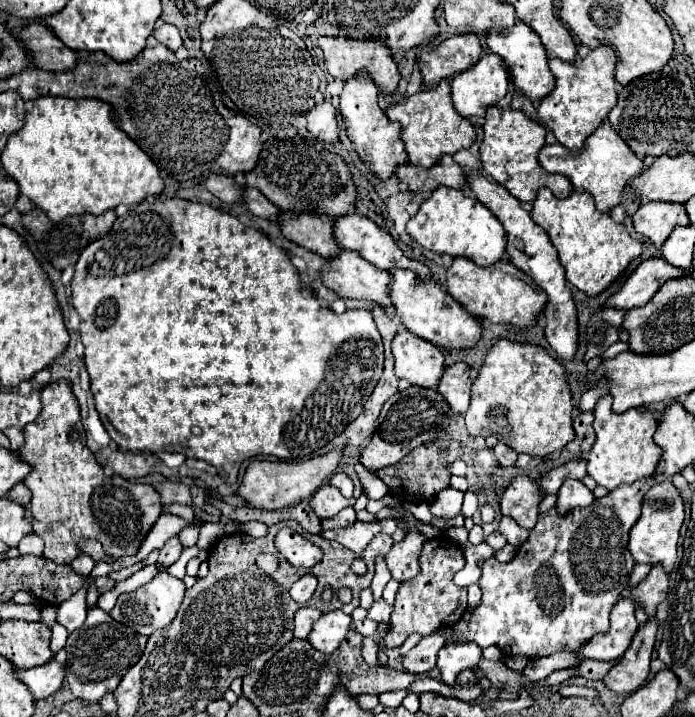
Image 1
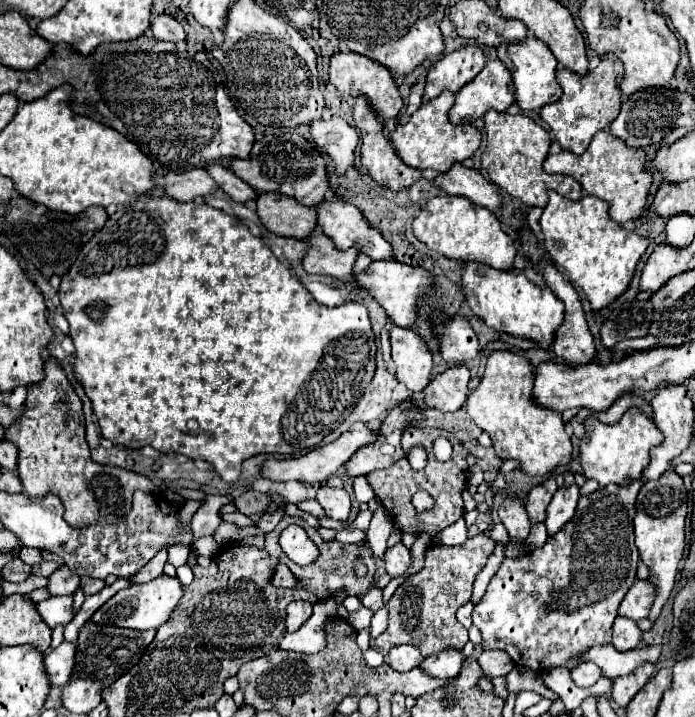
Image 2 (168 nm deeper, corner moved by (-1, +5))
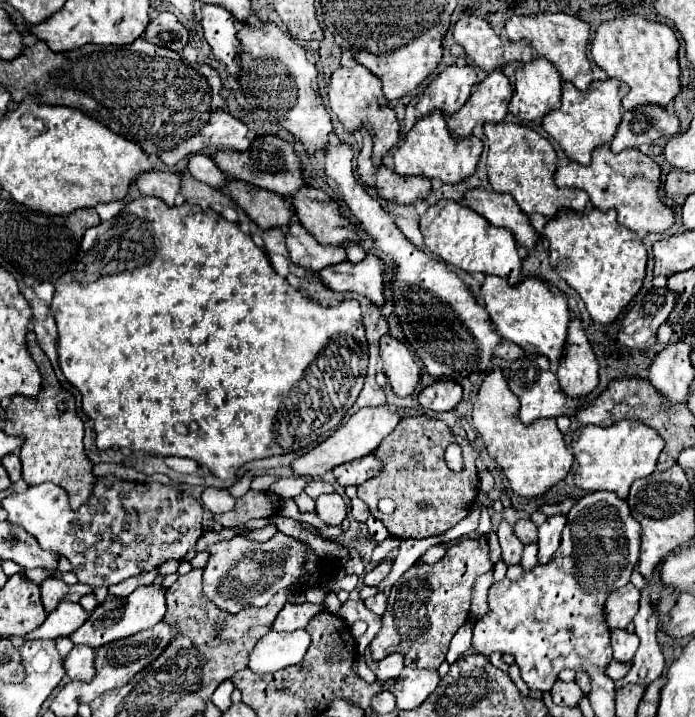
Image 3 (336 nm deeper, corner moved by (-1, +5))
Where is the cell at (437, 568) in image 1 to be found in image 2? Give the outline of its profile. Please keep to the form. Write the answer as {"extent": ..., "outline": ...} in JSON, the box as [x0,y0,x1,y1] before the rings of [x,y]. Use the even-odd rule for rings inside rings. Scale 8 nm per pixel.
{"extent":[374,534,494,656],"outline":[[[486,534],[468,538],[460,546],[430,546],[426,566],[420,574],[408,576],[388,602],[388,628],[374,640],[378,650],[388,652],[398,644],[414,644],[422,656],[434,656],[446,648],[462,648],[468,630],[456,620],[456,610],[470,600],[472,582],[494,552],[494,540]]]}

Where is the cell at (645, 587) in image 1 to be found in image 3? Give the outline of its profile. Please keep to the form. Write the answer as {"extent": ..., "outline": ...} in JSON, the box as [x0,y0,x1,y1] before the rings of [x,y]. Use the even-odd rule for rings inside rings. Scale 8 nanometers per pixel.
{"extent":[606,584,640,628],"outline":[[[634,584],[614,590],[606,600],[606,622],[610,628],[626,628],[638,612],[640,590]]]}

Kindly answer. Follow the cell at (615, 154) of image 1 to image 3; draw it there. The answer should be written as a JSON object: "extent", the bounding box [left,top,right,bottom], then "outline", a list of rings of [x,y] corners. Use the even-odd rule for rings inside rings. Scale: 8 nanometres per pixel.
{"extent":[554,144,674,232],"outline":[[[602,144],[594,150],[592,162],[584,168],[578,162],[568,162],[564,166],[558,166],[554,180],[558,186],[574,186],[580,190],[586,190],[590,196],[590,202],[598,210],[610,210],[614,208],[618,212],[618,222],[632,232],[666,232],[674,224],[674,212],[668,208],[660,194],[660,166],[646,154],[642,154],[636,148],[624,150],[620,154],[612,152],[608,144]]]}

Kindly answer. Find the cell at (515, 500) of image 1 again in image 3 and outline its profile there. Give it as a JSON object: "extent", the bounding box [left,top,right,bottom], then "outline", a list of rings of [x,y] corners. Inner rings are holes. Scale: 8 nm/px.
{"extent":[496,520,524,564],"outline":[[[502,520],[500,526],[498,526],[498,530],[496,530],[496,534],[498,534],[500,546],[502,546],[502,558],[504,558],[504,562],[506,564],[518,564],[520,556],[522,556],[524,544],[514,534],[514,526],[508,524],[506,520]]]}

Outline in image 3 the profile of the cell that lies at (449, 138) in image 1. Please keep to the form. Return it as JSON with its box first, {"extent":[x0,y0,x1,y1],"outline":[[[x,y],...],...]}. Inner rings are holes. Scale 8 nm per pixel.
{"extent":[394,112,482,184],"outline":[[[430,112],[416,120],[412,130],[406,134],[404,144],[394,152],[394,170],[404,176],[426,176],[438,178],[446,184],[456,184],[474,174],[478,158],[482,154],[482,140],[470,136],[464,142],[456,142],[446,128],[446,116],[442,112]]]}

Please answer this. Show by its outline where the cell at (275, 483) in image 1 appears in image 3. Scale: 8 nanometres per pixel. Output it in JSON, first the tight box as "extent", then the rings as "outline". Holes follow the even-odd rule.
{"extent":[292,406,400,476],"outline":[[[376,406],[376,408],[360,408],[356,414],[352,414],[348,418],[348,422],[344,426],[340,426],[330,438],[326,438],[322,444],[318,444],[314,450],[310,450],[308,454],[296,458],[292,462],[292,472],[296,476],[324,476],[326,472],[334,470],[336,466],[362,458],[370,452],[374,452],[378,448],[378,444],[382,442],[382,438],[386,438],[398,424],[400,416],[398,412],[392,412],[388,406]]]}

